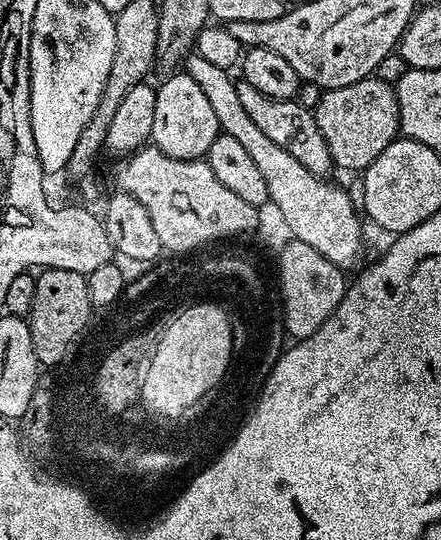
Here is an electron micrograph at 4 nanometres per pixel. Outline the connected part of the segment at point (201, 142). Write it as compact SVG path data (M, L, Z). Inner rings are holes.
M177 71L174 77L167 78L162 85L158 84L156 91L155 124L151 126L152 144L171 159L196 161L204 158L211 143L215 143L221 133L221 128L219 119L215 119L215 111L207 95L203 95L199 83L195 83L191 75Z

